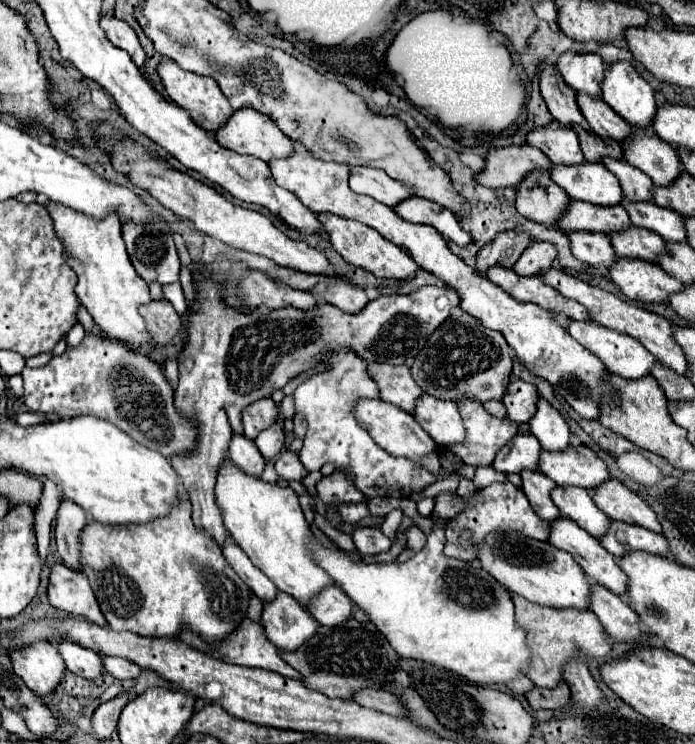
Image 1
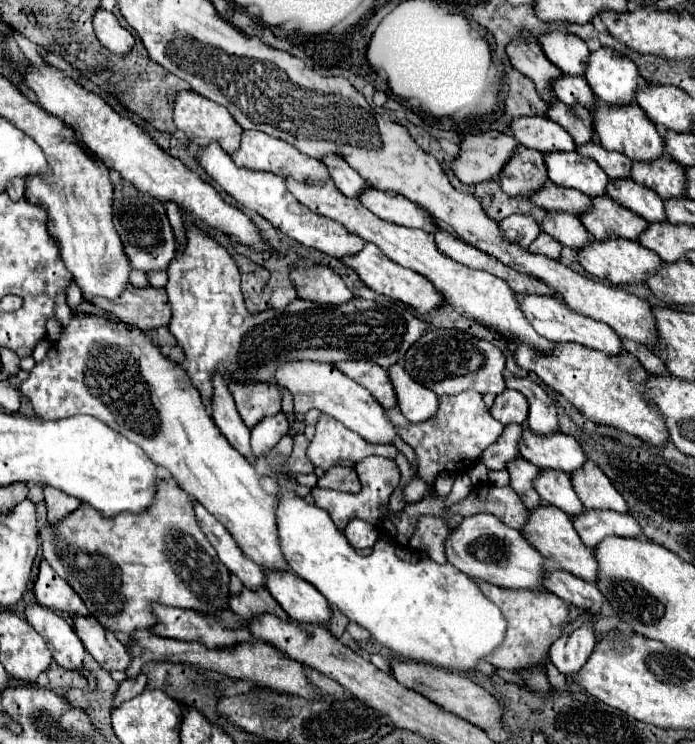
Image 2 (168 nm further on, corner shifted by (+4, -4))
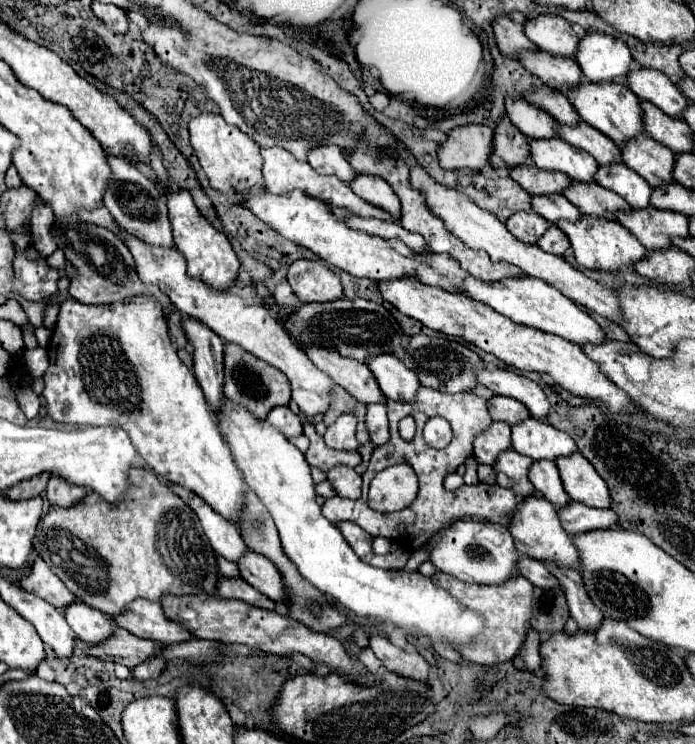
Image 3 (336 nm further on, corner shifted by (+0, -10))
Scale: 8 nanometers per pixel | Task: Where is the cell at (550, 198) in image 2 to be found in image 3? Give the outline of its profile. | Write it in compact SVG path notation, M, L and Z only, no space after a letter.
M517 167L511 175L513 181L517 181L529 195L559 195L567 187L571 187L571 181L565 179L565 175L553 175L551 171L539 171L539 167Z

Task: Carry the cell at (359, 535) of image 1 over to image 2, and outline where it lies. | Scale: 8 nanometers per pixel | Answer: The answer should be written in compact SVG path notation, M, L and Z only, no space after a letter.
M355 519L355 521L349 521L349 525L345 527L345 537L347 541L355 547L355 549L365 549L365 547L373 547L379 533L373 525L369 525L367 521L361 521L361 519Z

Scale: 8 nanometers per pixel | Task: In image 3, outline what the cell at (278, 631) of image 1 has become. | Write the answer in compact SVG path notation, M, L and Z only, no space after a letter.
M221 579L221 587L217 587L219 595L223 599L239 599L245 601L249 605L261 607L261 609L269 609L275 611L275 603L271 599L267 599L265 595L261 595L255 587L251 587L247 581L239 581L239 579Z

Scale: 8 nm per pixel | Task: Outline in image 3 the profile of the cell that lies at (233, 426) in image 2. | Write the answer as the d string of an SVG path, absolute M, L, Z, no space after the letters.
M195 319L183 321L183 329L187 333L187 339L195 347L195 355L193 355L195 377L205 393L207 403L211 403L213 413L217 415L225 399L223 397L225 343L219 335L215 335L209 327L205 327L201 321L195 321Z

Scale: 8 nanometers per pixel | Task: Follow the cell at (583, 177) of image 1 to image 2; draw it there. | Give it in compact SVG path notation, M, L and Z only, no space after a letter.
M545 153L545 167L549 179L561 187L573 187L589 197L605 193L609 177L605 171L589 157L573 153Z

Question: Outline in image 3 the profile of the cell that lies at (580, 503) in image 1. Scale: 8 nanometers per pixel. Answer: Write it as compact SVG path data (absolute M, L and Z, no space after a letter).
M549 461L533 463L533 467L529 469L529 479L531 479L533 487L537 491L541 491L541 495L547 501L551 501L553 505L565 507L571 503L571 497L563 489L561 475L559 475L559 469L555 463L549 463Z

